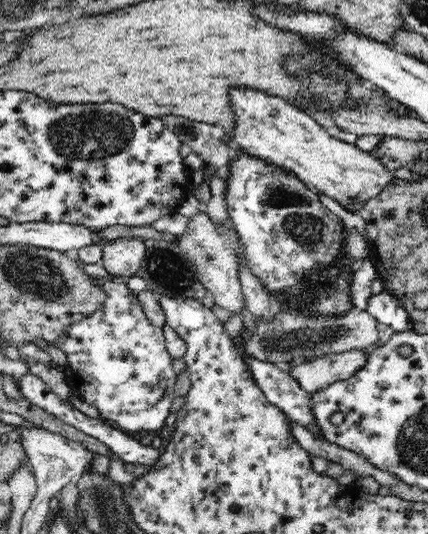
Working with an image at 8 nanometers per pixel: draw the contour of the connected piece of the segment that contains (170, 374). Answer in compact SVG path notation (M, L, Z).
M109 274L105 279L96 279L96 285L107 293L107 299L94 314L80 325L71 325L59 336L59 349L67 355L69 363L65 369L70 391L79 393L85 403L95 405L104 422L118 429L129 431L156 432L165 425L167 415L175 399L175 381L177 374L173 370L173 361L167 351L163 329L155 327L143 312L138 295L127 288L128 277Z

